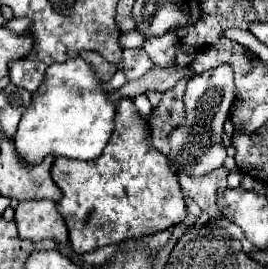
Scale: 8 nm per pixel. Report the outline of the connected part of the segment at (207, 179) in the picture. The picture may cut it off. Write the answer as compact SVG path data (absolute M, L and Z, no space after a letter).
M214 169L214 173L206 173L202 177L190 177L188 173L176 173L182 185L182 191L192 197L204 213L210 217L218 217L218 205L216 205L216 193L218 189L226 189L226 177L228 169Z

